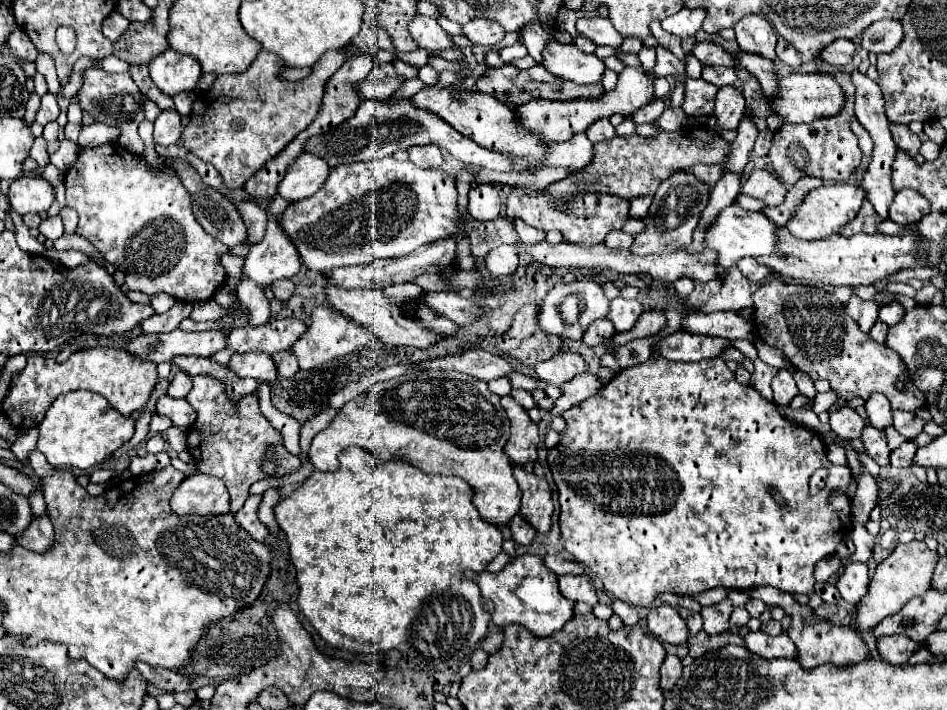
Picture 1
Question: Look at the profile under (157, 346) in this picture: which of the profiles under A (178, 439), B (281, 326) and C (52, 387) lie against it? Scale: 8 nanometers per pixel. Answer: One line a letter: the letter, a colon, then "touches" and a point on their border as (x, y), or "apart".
A: apart
B: touches (227, 339)
C: touches (139, 356)

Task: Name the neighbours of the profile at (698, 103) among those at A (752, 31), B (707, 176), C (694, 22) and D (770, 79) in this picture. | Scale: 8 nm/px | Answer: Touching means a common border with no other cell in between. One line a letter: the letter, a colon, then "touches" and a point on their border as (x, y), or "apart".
A: apart
B: apart
C: apart
D: apart

